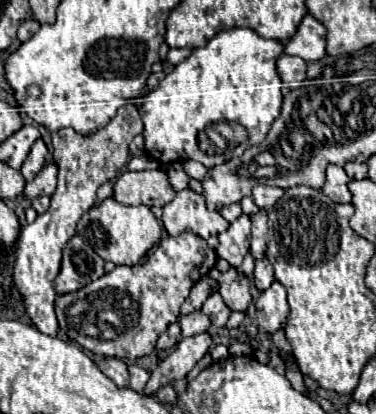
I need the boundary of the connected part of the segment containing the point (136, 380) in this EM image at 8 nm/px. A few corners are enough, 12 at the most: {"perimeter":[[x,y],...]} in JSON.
{"perimeter":[[129,366],[131,388],[143,392],[149,372]]}

